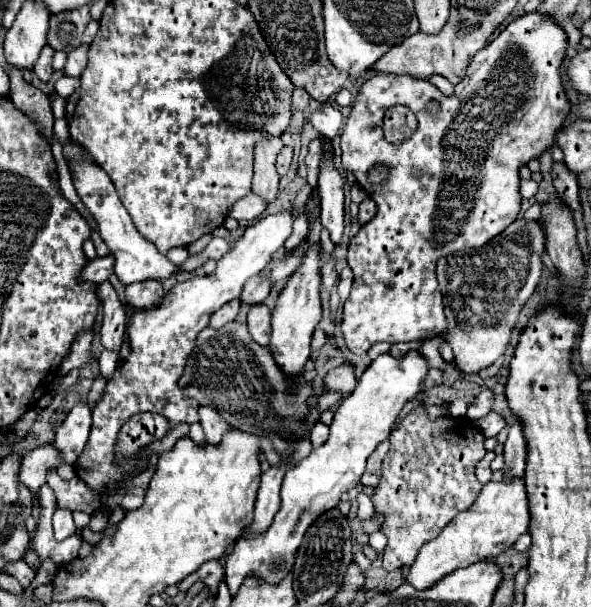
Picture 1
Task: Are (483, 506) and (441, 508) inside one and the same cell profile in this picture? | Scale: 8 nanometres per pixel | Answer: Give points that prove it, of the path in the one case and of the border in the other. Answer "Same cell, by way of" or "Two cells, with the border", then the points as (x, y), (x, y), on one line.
Two cells, with the border (416, 557), (422, 545), (438, 537), (442, 529), (458, 513), (462, 513), (462, 511), (468, 509), (476, 501), (480, 491), (482, 491), (483, 484)

